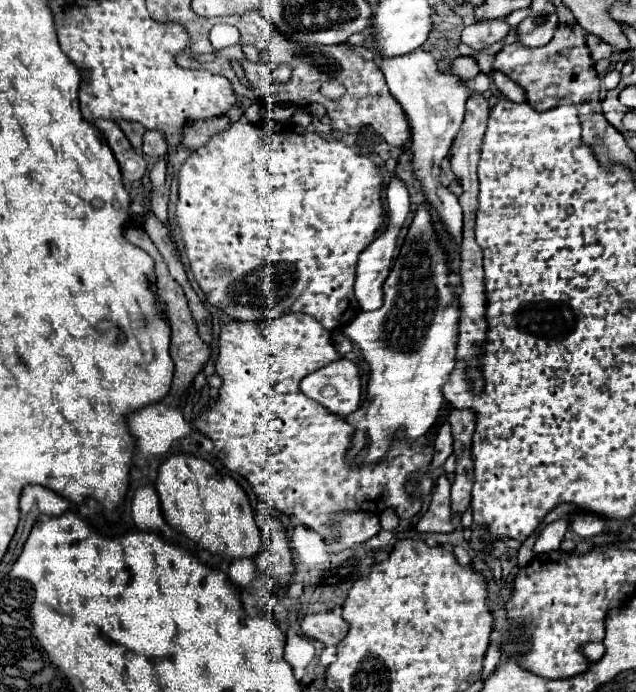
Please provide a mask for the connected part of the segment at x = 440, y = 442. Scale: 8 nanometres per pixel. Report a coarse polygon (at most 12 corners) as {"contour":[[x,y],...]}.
{"contour":[[450,424],[439,428],[432,469],[444,465],[452,453],[453,439]]}

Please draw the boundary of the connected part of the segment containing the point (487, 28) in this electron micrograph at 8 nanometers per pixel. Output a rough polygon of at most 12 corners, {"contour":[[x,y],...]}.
{"contour":[[502,19],[466,25],[460,39],[480,51],[502,41],[508,23]]}

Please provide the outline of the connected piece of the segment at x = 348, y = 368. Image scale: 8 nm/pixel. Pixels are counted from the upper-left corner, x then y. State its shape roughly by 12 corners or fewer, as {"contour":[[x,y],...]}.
{"contour":[[340,359],[304,377],[300,391],[346,417],[360,405],[360,375]]}

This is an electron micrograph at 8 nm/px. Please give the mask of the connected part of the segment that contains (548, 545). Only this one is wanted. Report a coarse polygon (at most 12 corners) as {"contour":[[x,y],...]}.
{"contour":[[568,521],[546,525],[536,539],[534,553],[556,551]]}

